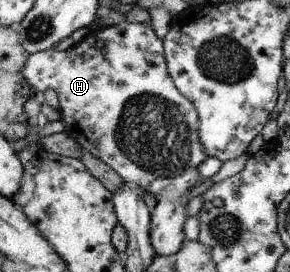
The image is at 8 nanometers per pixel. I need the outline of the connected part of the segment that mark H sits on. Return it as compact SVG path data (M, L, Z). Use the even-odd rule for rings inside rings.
M121 22L108 28L101 28L97 31L91 31L79 43L75 43L66 51L56 51L53 48L41 50L40 52L30 54L26 61L25 67L22 70L22 75L27 83L31 84L35 91L45 91L47 88L55 89L59 98L59 113L60 121L64 123L65 131L82 147L85 152L89 152L93 157L106 163L118 176L121 176L125 183L137 185L139 188L151 193L155 196L156 205L150 214L150 240L153 244L153 249L156 255L173 256L179 249L182 243L185 242L185 233L183 225L187 221L187 203L189 203L189 193L191 189L197 186L201 181L201 174L198 167L209 157L205 148L200 142L198 136L198 113L188 97L185 97L173 83L169 72L167 71L166 59L164 56L164 45L159 37L155 34L150 24L138 24L131 22Z

